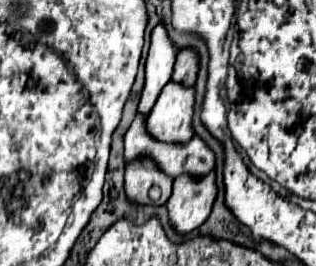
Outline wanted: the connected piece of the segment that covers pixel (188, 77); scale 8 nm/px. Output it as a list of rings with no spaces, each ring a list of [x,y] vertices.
[[[182,48],[176,58],[172,80],[192,86],[198,76],[198,62],[200,62],[200,56],[198,56],[196,48]]]

